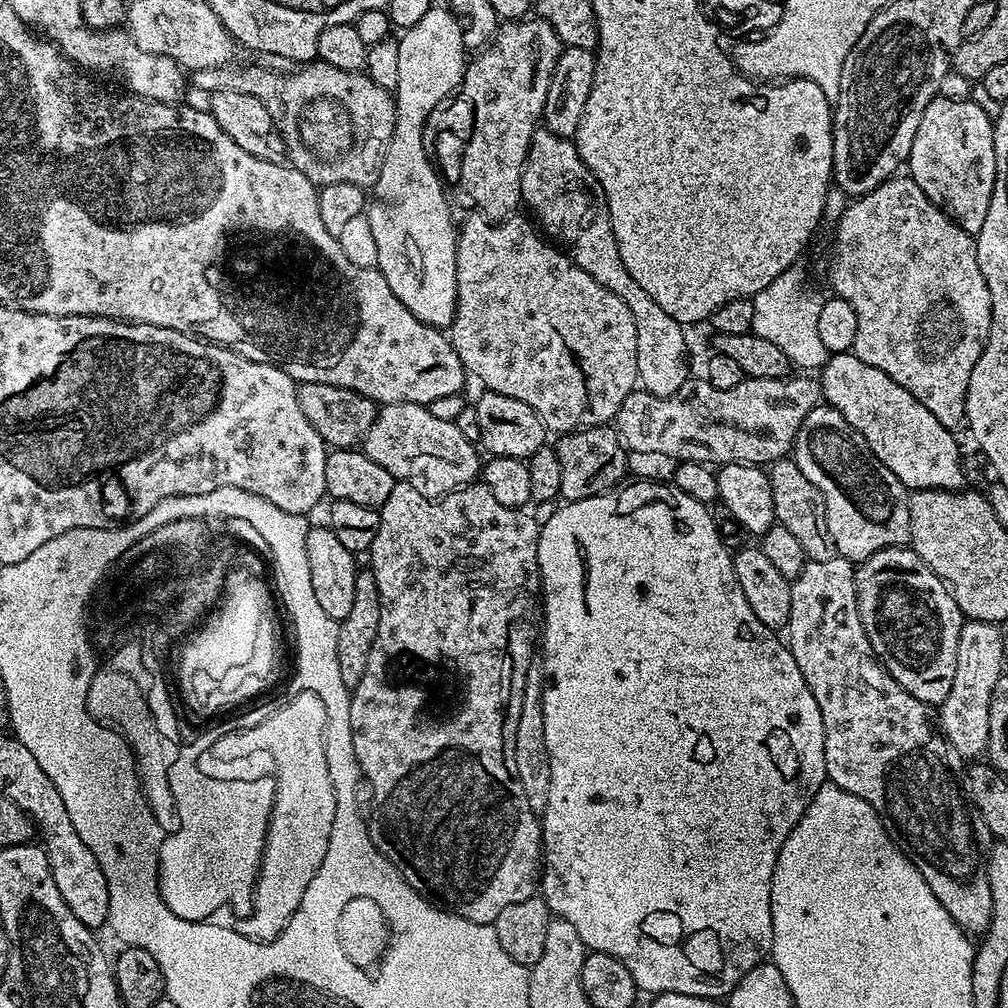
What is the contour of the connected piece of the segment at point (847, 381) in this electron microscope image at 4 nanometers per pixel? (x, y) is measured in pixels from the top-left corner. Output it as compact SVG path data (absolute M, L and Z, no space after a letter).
M850 351L829 355L824 367L819 369L818 379L823 399L831 408L838 410L838 414L842 414L842 418L846 418L846 422L850 422L850 426L854 426L854 430L862 434L862 438L866 438L874 458L878 458L878 462L882 462L882 466L886 466L886 470L890 470L890 474L894 474L894 478L898 478L898 482L902 482L905 488L960 490L965 487L957 433L942 426L942 422L938 422L938 418L934 418L934 414L930 414L930 410L926 410L926 406L922 406L922 402L918 402L918 398L914 398L910 390L898 386L894 378L882 374L882 370L874 370L874 366L866 366L862 358Z

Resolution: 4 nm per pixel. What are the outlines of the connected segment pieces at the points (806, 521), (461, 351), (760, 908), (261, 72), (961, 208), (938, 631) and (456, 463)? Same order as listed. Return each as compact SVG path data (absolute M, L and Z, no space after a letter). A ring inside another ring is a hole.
M792 458L775 460L767 473L770 494L774 494L776 523L793 532L795 540L802 545L802 550L809 560L826 562L826 558L834 558L837 554L834 538L830 538L830 526L826 526L826 502L818 486L814 486L814 482L810 482L810 478L806 478L806 474L798 470L796 461Z
M475 214L458 228L456 238L456 313L450 325L452 349L464 363L464 371L469 377L484 383L483 387L490 392L506 394L506 398L518 398L518 402L526 402L530 410L538 414L549 433L563 434L576 432L579 428L598 428L613 423L626 398L638 388L638 330L634 330L634 314L630 314L630 306L618 298L606 286L594 282L586 270L582 270L567 252L555 243L549 242L538 231L537 225L527 215L513 214L499 222L489 222L483 215Z
M636 480L633 484L628 483L621 483L597 496L561 503L556 512L550 514L550 522L540 525L538 570L542 589L542 640L544 636L542 722L546 722L546 754L550 754L550 798L542 813L542 895L548 904L549 913L555 919L570 922L570 926L578 930L578 938L582 938L588 952L601 952L618 958L618 962L622 962L622 966L630 970L641 993L673 992L724 998L734 990L734 986L738 986L744 975L754 970L754 966L769 959L774 942L774 922L770 910L770 886L774 878L774 866L778 862L782 842L786 842L790 830L794 830L806 806L810 806L814 794L826 783L822 710L818 710L818 702L814 702L814 694L810 694L810 686L806 686L806 678L802 678L802 670L798 670L798 662L794 662L794 654L789 650L787 643L781 637L779 640L776 637L779 635L765 626L758 614L754 614L754 610L750 610L750 602L746 602L746 594L742 594L742 586L738 586L738 578L734 574L733 553L722 542L720 530L714 522L709 505L694 502L690 494L682 494L682 490L668 482L659 484L656 480Z
M309 62L299 65L290 73L276 73L255 66L249 68L207 68L192 72L191 86L208 90L242 90L246 94L254 94L266 110L270 110L270 118L283 136L285 145L297 156L298 167L310 182L323 186L330 182L350 182L352 186L368 190L378 182L382 170L382 158L386 158L386 146L390 146L390 138L396 125L396 98L391 91L371 80L364 72L347 72L338 70L338 66L330 66L323 62Z
M937 94L926 106L922 122L918 122L918 134L914 134L906 165L907 175L928 201L962 226L962 230L973 234L980 232L982 222L986 222L996 181L994 120L974 100L951 100Z
M911 547L887 548L856 568L856 601L866 638L870 638L870 646L884 669L911 696L924 704L943 704L946 694L950 694L950 686L954 686L954 666L958 666L958 634L962 634L966 619L960 612L958 602L954 602L948 593L947 586L928 569L926 562L922 562Z
M422 404L383 405L362 442L362 451L378 462L382 470L390 470L395 480L409 484L429 498L447 496L473 483L482 472L482 456L477 445L462 435L455 422L434 418Z

